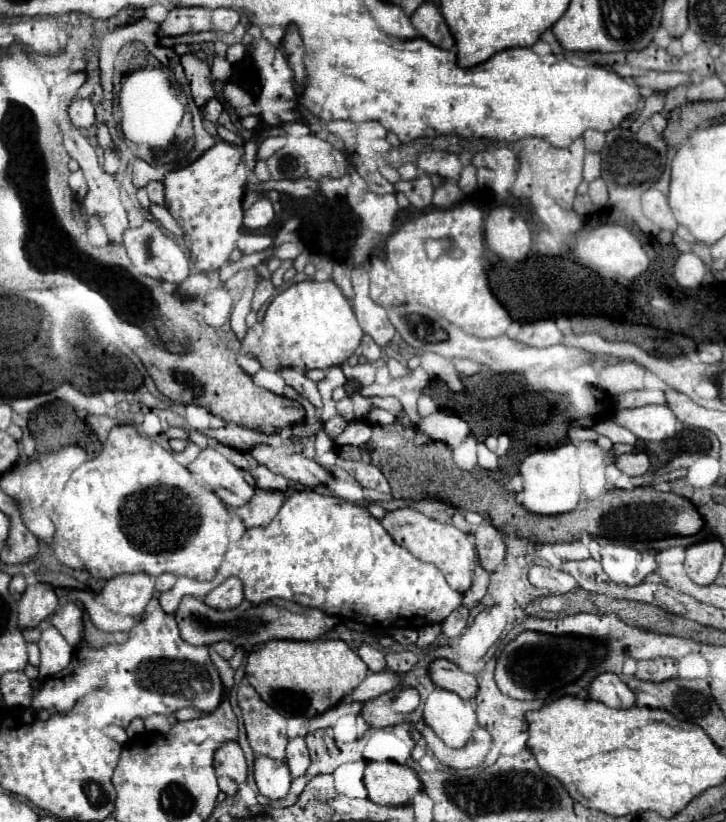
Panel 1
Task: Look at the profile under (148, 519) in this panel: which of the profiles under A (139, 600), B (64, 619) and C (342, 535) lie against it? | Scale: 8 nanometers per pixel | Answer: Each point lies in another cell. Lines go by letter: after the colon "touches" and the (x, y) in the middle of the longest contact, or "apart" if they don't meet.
A: touches (133, 572)
B: apart
C: touches (209, 579)

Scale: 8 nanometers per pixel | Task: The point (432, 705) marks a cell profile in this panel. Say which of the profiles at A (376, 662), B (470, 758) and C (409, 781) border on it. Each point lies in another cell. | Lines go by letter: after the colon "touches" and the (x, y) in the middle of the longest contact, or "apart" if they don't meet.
A: apart
B: touches (443, 740)
C: apart

